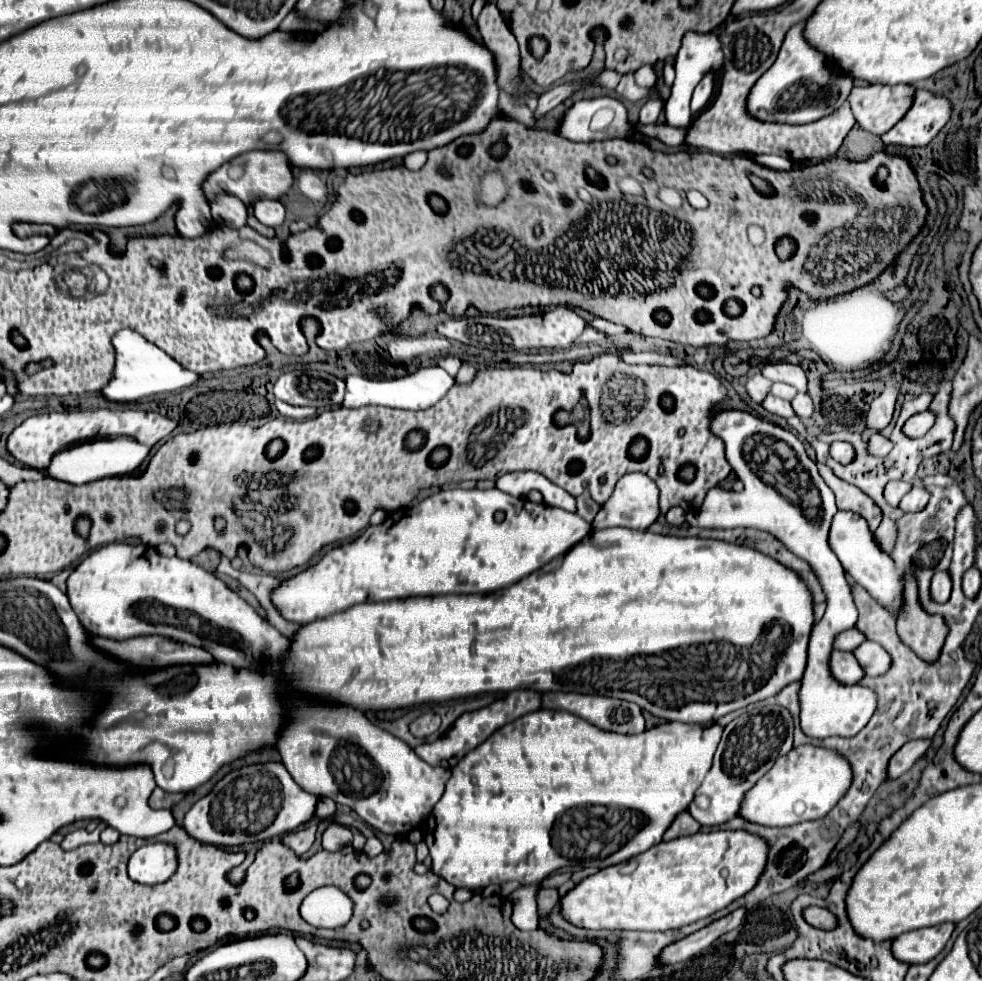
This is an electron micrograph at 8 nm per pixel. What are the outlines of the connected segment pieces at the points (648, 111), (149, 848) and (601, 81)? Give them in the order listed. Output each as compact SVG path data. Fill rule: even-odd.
M649 98L649 100L643 104L643 108L641 108L639 122L643 122L643 124L653 124L653 122L657 122L661 110L663 110L661 98Z
M163 842L149 843L129 860L129 876L141 884L165 882L177 868L175 848Z
M603 70L597 78L593 78L595 84L599 84L601 87L605 87L610 90L614 90L621 80L621 75L613 70Z

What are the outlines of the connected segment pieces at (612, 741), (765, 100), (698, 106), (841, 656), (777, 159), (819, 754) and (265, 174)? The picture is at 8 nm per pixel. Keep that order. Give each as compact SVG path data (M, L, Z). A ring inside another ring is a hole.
M541 708L537 712L525 714L525 716L517 718L515 722L505 724L503 728L495 730L481 746L471 750L451 770L451 778L445 786L445 792L443 792L441 800L435 804L435 808L429 816L429 822L423 828L423 840L427 842L431 858L433 858L431 870L457 888L463 886L463 888L471 888L471 890L481 890L489 884L503 884L507 880L517 880L519 884L539 884L543 878L547 878L549 874L553 874L555 870L559 870L563 866L601 870L601 868L625 862L625 860L653 848L655 844L659 844L663 840L665 830L675 820L675 816L689 808L689 804L695 796L695 790L699 788L701 780L705 778L705 774L711 768L711 760L713 760L715 748L721 740L721 734L723 734L723 726L719 726L717 722L711 722L711 724L663 722L663 724L653 726L641 734L625 736L625 734L613 734L613 732L605 732L601 728L595 728L587 720L567 714L563 710L543 710Z
M807 18L795 24L787 32L775 64L753 86L747 100L747 108L755 118L767 122L807 124L833 114L837 108L841 108L847 102L847 96L855 86L853 78L833 70L829 66L827 56L823 56L823 52L807 44L807 38L803 36L805 24Z
M711 70L711 72L707 72L707 74L703 76L703 80L697 84L697 88L695 88L695 92L693 92L693 100L691 100L691 112L693 115L699 114L699 112L707 106L707 102L711 100L713 82L715 82L715 72Z
M835 650L831 656L831 672L843 684L857 684L865 676L859 660L855 660L855 654L839 650Z
M762 154L754 156L753 159L773 170L787 171L793 167L793 161L778 155Z
M803 744L781 756L775 766L751 788L743 800L741 816L763 826L793 826L805 820L819 820L851 788L851 766L839 752L823 746Z
M257 150L257 152L247 152L247 154L239 156L239 158L235 158L233 162L221 166L219 170L215 170L215 172L201 184L201 188L203 188L203 194L205 194L205 198L207 198L209 204L211 204L211 200L213 200L219 192L231 192L233 196L237 196L239 200L243 200L245 206L253 204L255 200L263 200L263 198L279 200L279 198L291 188L291 184L293 184L291 166L287 166L287 164L289 164L289 162L287 162L287 158L285 158L281 152L263 152L263 150L261 150L261 152L259 152L259 150ZM231 164L243 166L243 176L241 176L239 180L231 180L231 178L227 176L227 168L229 168Z

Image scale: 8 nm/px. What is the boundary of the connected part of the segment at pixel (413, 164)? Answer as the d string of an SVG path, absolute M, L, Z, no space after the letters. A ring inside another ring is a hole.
M415 152L415 154L411 154L411 156L405 156L405 166L409 168L409 170L419 170L423 164L425 164L425 160L427 160L427 154L425 152Z

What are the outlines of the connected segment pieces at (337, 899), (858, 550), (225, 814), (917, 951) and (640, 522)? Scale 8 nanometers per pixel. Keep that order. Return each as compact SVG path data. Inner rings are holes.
M321 886L313 890L301 904L303 920L317 928L345 926L351 914L353 914L351 900L335 886Z
M837 512L831 524L829 532L829 544L833 552L837 554L839 562L843 564L845 572L853 576L853 580L863 586L873 600L877 600L885 610L889 610L895 618L901 616L905 598L903 598L903 584L901 584L901 574L895 568L895 562L891 560L889 554L885 554L879 544L875 542L871 530L867 528L867 520L855 512Z
M265 762L251 764L239 770L231 770L225 778L221 778L213 792L193 804L193 810L187 812L183 828L201 842L209 844L245 844L267 840L285 832L299 828L309 822L315 814L317 796L305 792L295 784L283 762ZM251 782L251 790L249 790ZM231 784L231 798L227 786ZM247 788L247 790L245 790Z
M939 924L939 928L919 928L919 932L907 932L907 936L893 940L893 956L907 964L923 964L945 948L953 930L955 924Z
M631 472L625 474L617 486L613 496L607 500L607 504L599 510L599 514L593 520L593 528L611 528L611 526L627 526L635 530L647 530L657 518L659 518L659 488L657 484L643 472Z

